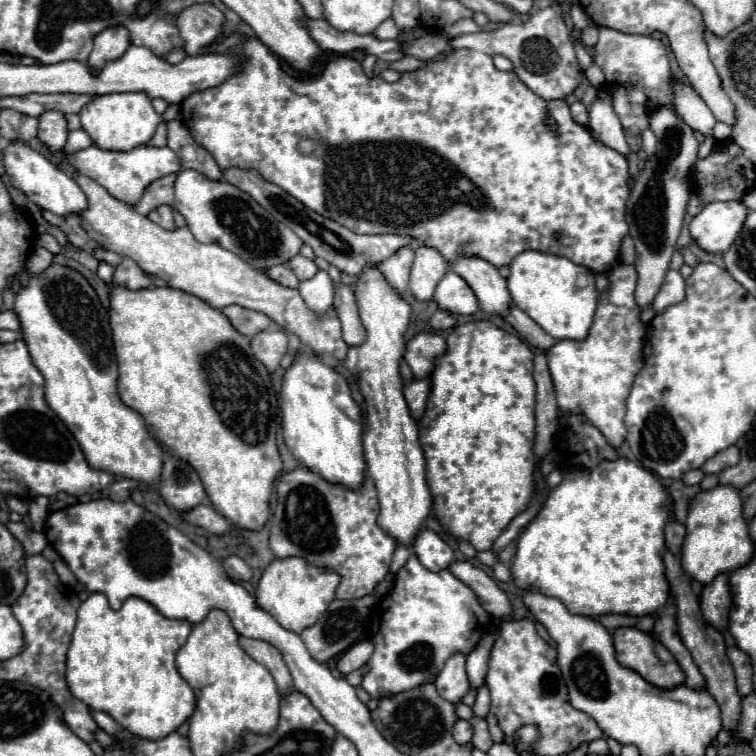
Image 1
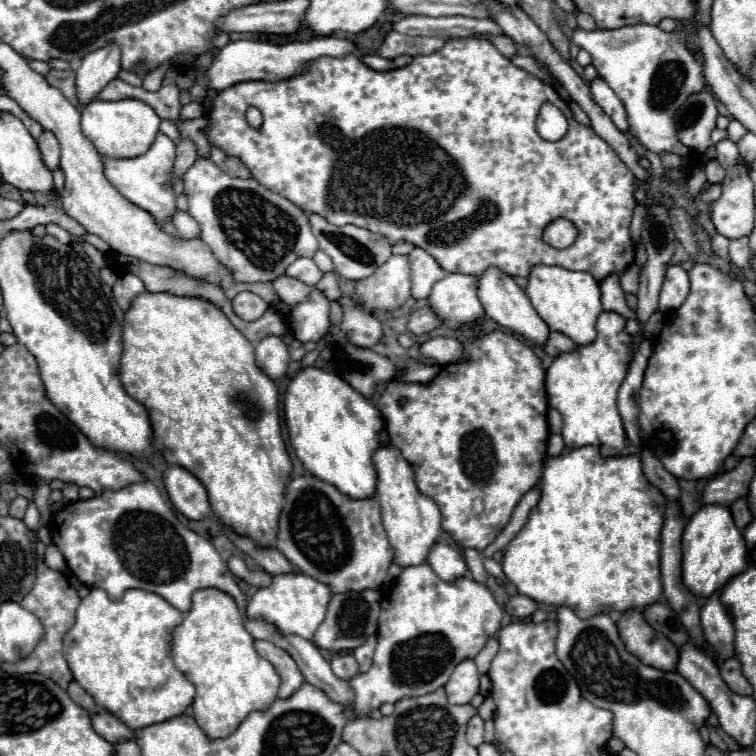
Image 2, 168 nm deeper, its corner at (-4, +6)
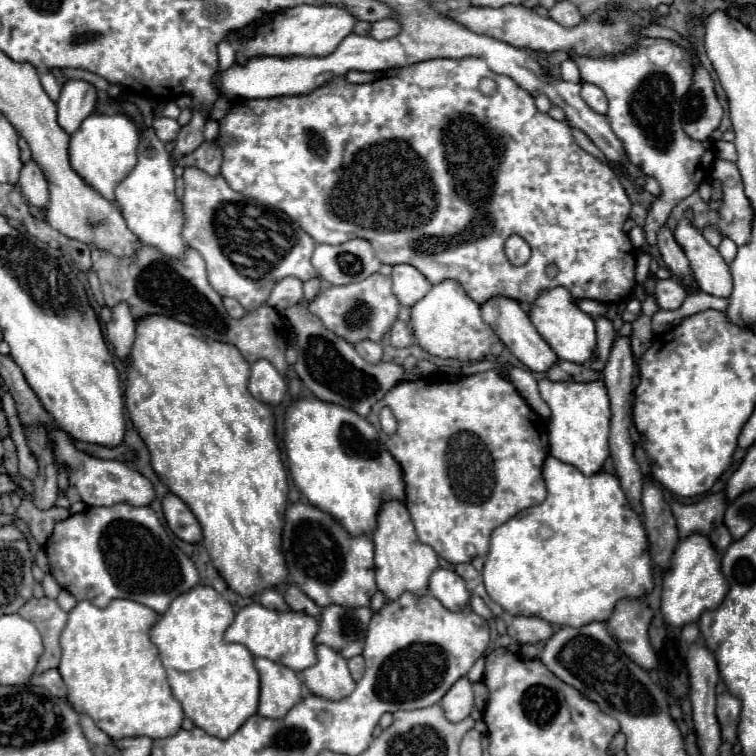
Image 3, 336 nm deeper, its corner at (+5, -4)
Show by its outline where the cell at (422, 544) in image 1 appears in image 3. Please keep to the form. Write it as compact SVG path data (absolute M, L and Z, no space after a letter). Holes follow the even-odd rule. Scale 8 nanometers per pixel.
M436 569L428 585L430 595L434 595L448 611L462 611L470 605L470 591L460 575L450 569Z

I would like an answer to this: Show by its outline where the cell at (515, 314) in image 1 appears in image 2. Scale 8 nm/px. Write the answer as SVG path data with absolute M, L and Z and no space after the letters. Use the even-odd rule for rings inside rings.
M551 331L545 345L543 345L543 351L551 357L557 357L559 353L567 353L567 351L573 351L577 349L577 345L563 333L557 333L557 331Z

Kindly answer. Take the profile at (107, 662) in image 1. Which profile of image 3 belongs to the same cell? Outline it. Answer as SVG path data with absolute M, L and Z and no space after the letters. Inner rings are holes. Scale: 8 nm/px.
M112 599L106 609L94 607L88 601L80 601L70 611L68 625L60 637L62 661L58 669L68 689L68 703L74 707L74 711L92 717L94 723L116 741L140 735L162 739L176 735L182 727L182 705L172 697L166 671L158 657L158 649L154 647L154 643L150 643L148 637L148 631L156 623L156 619L156 611L130 599Z

